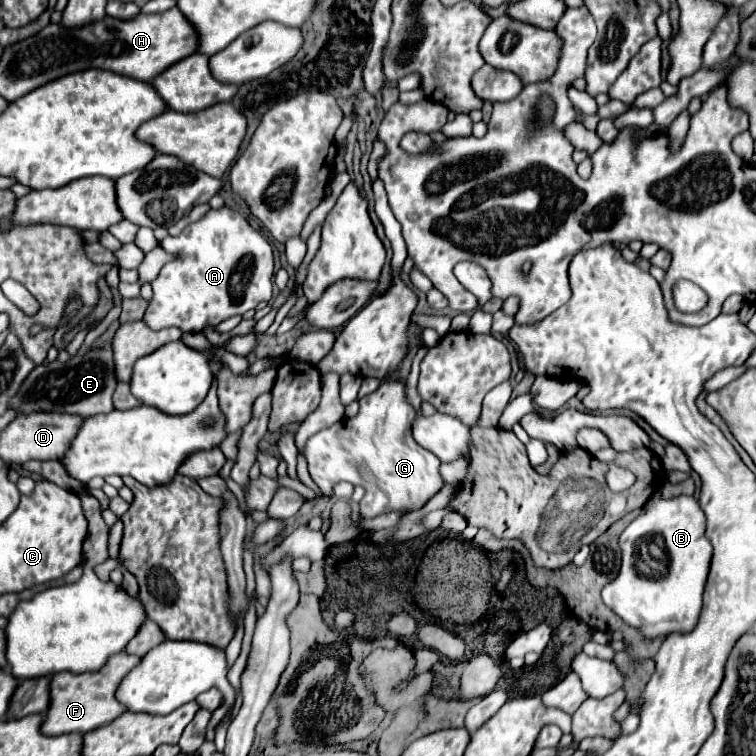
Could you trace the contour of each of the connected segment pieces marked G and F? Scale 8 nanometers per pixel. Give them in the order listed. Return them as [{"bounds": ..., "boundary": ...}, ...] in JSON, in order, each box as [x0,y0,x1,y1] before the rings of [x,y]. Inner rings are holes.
[{"bounds":[303,379,443,519],"boundary":[[[387,379],[377,387],[377,391],[361,397],[359,413],[353,419],[347,419],[347,427],[349,427],[351,433],[333,433],[333,425],[331,425],[331,427],[319,431],[317,435],[309,437],[305,447],[303,447],[303,455],[309,461],[311,479],[319,488],[320,496],[315,497],[313,501],[315,507],[323,505],[330,499],[322,498],[322,495],[330,495],[330,491],[336,483],[349,481],[353,485],[361,485],[367,493],[361,501],[361,517],[363,519],[377,517],[377,515],[397,511],[397,509],[407,509],[407,511],[421,509],[441,489],[443,483],[441,483],[441,475],[439,475],[439,463],[441,461],[431,451],[423,449],[411,435],[411,427],[413,427],[415,417],[417,417],[417,413],[415,413],[413,405],[407,401],[405,383]]]},{"bounds":[41,653,139,735],"boundary":[[[117,653],[115,657],[107,659],[107,665],[95,673],[55,673],[49,683],[49,709],[43,717],[41,731],[45,735],[63,735],[63,733],[87,733],[113,721],[125,709],[117,703],[115,689],[121,679],[139,663],[139,657]]]}]

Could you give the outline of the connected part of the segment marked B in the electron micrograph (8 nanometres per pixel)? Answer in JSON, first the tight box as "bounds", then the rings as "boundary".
{"bounds":[603,495,713,641],"boundary":[[[685,495],[673,499],[647,499],[647,503],[641,507],[641,513],[621,533],[619,547],[623,551],[621,571],[613,583],[603,587],[603,603],[613,609],[613,613],[617,613],[623,623],[635,627],[649,641],[667,637],[671,633],[689,633],[697,625],[701,613],[701,595],[707,583],[709,563],[713,555],[713,547],[705,537],[705,513],[699,507],[697,499]]]}

